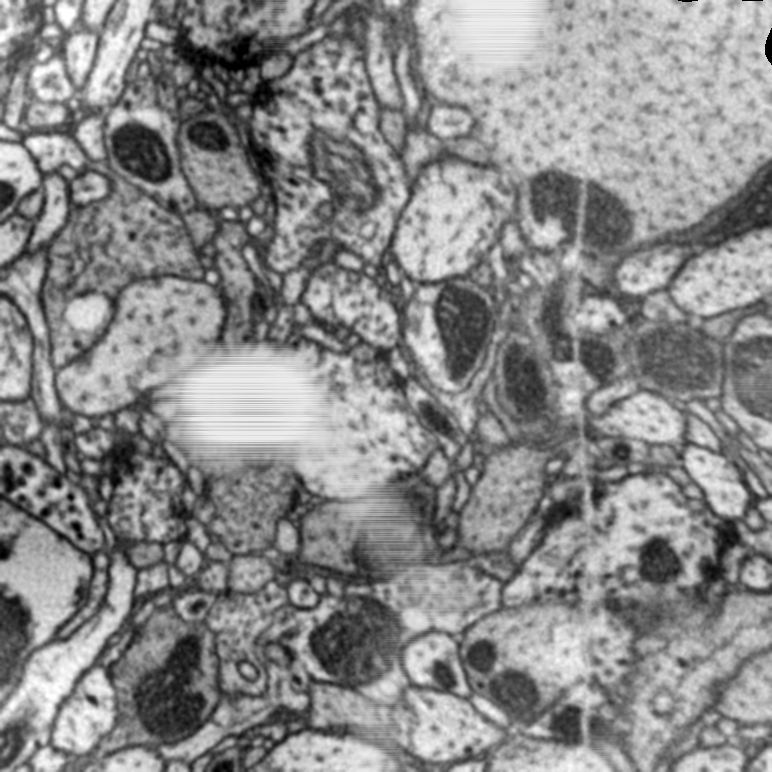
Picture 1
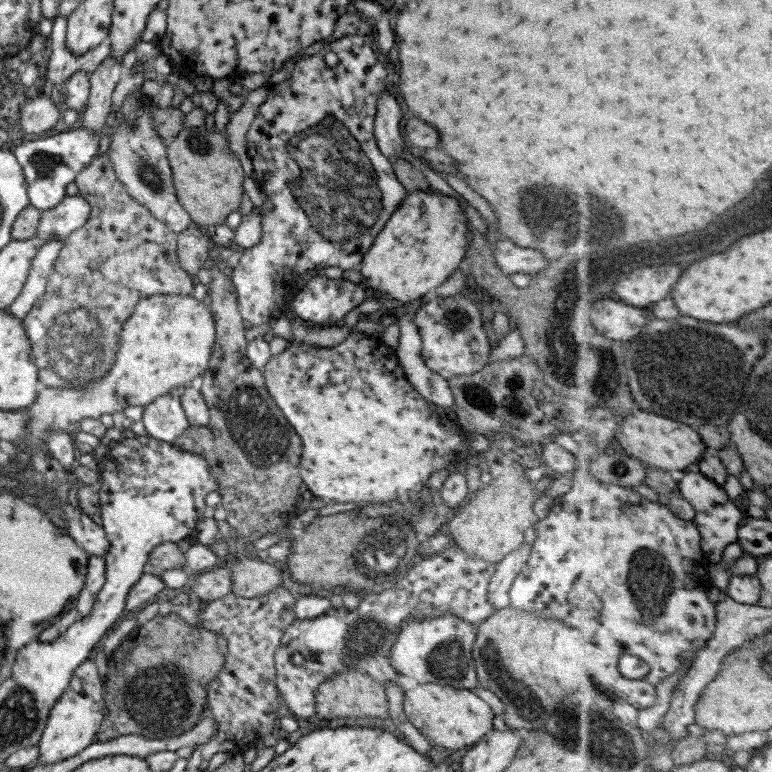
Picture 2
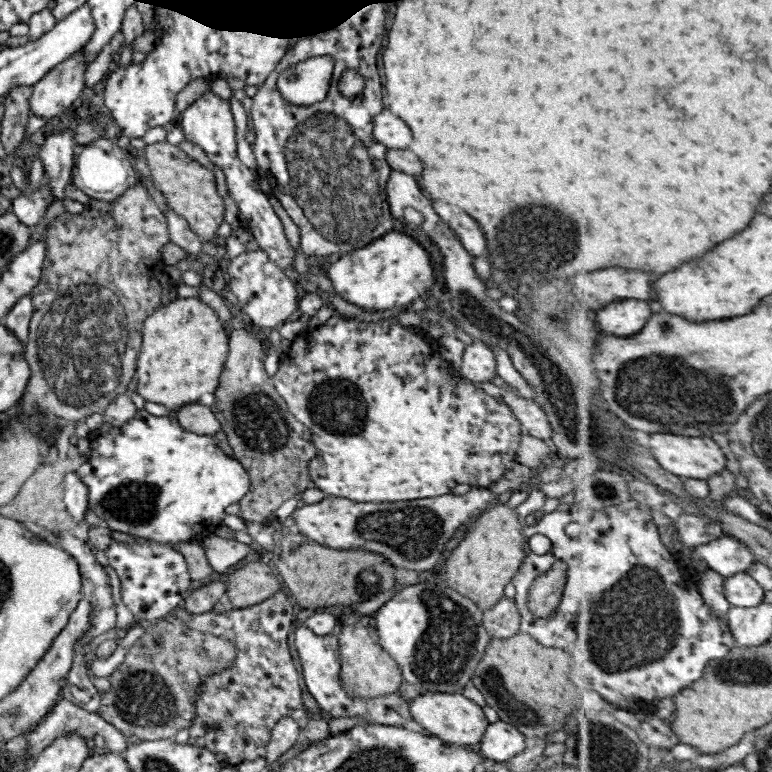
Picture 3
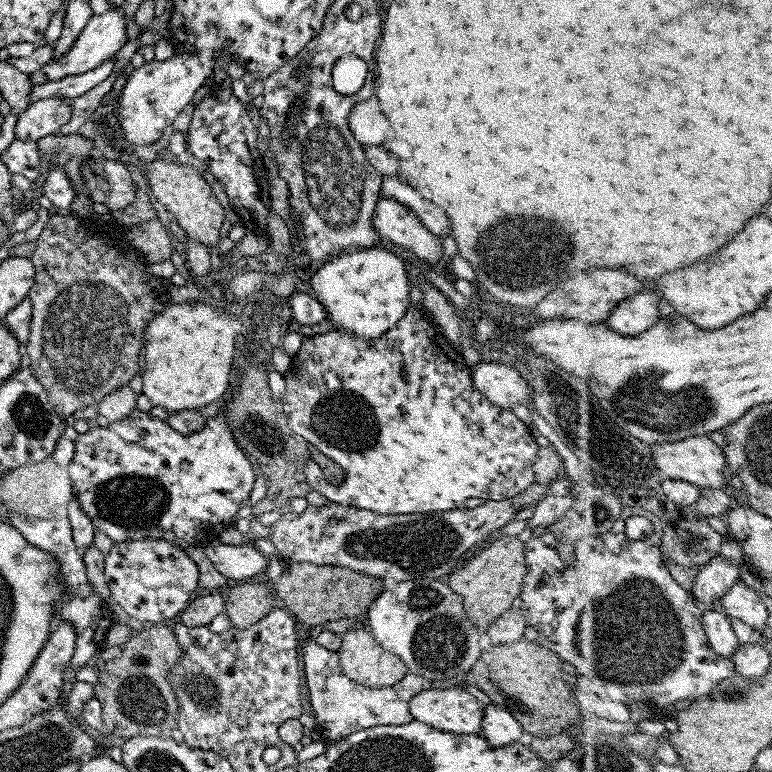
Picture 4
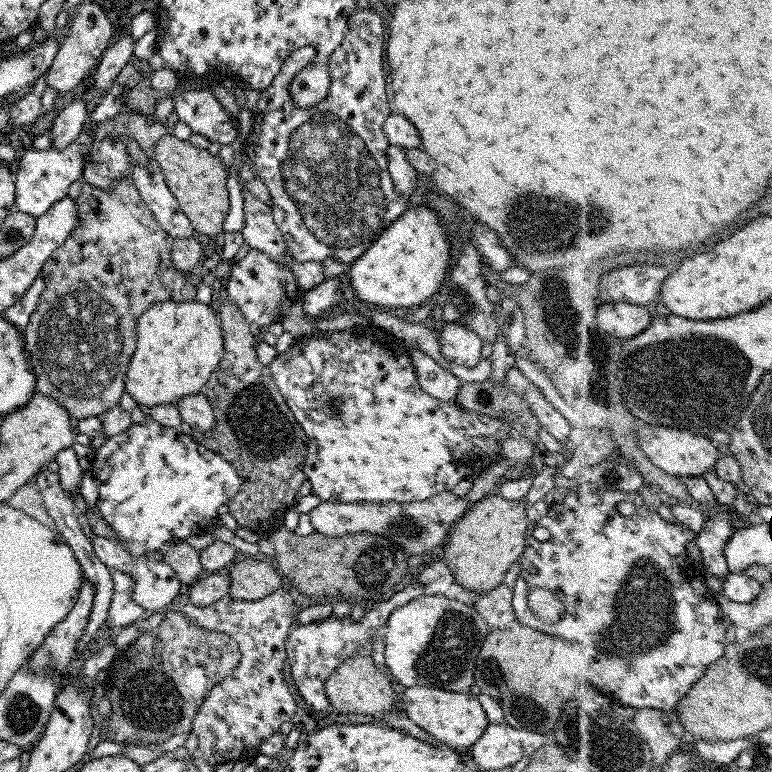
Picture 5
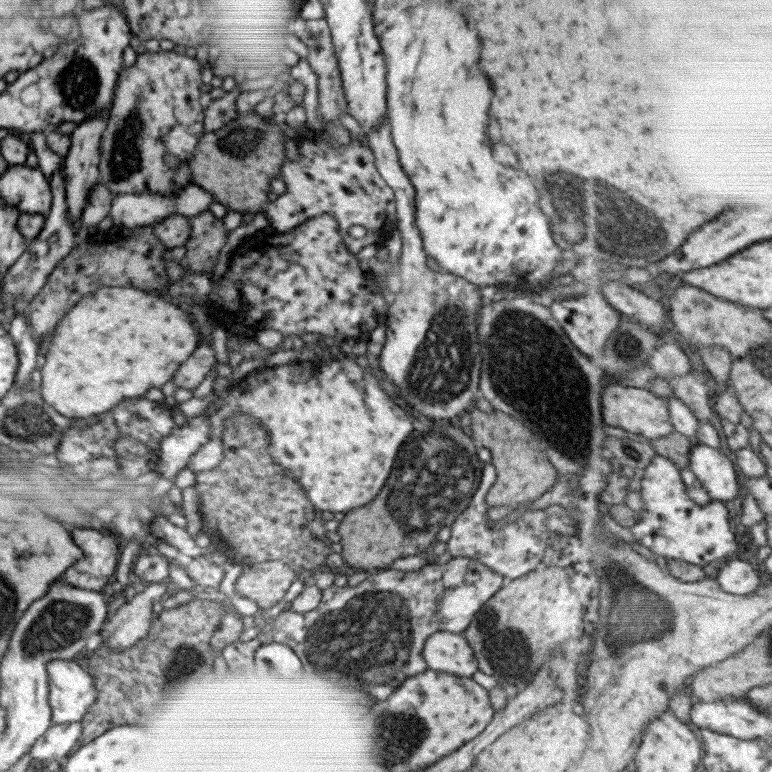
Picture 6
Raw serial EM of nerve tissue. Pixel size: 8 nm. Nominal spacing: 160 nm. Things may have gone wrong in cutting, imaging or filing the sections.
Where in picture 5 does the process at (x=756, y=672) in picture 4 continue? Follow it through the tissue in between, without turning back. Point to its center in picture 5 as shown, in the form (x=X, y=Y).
(x=771, y=606)

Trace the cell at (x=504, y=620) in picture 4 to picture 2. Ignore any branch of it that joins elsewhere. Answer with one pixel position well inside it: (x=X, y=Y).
(x=509, y=566)

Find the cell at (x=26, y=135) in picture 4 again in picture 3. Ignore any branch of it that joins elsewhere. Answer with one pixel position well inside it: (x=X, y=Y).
(x=57, y=91)

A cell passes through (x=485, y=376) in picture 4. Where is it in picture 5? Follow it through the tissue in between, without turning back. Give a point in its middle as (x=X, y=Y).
(x=458, y=344)

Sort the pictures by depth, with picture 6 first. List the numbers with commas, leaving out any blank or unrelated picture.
6, 1, 2, 5, 3, 4

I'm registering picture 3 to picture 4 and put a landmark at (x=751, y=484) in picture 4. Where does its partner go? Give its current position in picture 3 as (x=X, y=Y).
(x=757, y=479)

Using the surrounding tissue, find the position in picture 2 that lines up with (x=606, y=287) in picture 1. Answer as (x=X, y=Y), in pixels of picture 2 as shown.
(x=616, y=291)

